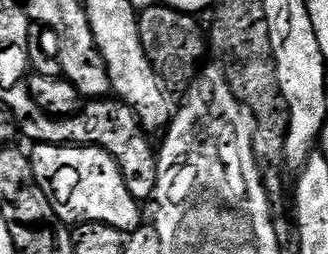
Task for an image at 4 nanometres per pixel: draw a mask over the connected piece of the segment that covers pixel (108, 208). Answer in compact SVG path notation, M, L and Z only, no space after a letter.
M36 145L29 157L41 192L49 196L62 222L100 222L130 232L144 225L140 202L129 192L119 161L99 146Z

